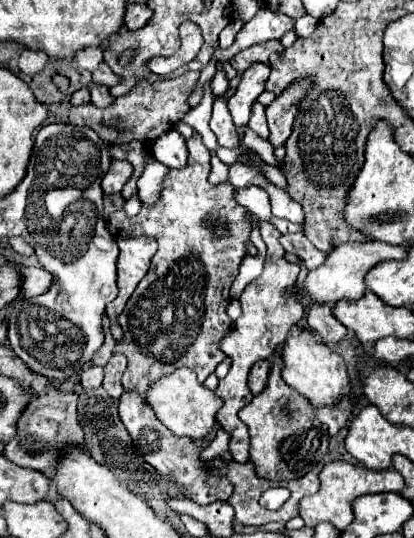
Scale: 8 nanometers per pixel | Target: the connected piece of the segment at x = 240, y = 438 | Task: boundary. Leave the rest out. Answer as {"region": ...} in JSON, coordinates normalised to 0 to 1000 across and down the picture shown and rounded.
{"region":[[[601,398],[601,409],[626,420],[630,442],[645,454],[645,483],[640,483],[635,509],[626,517],[616,517],[611,524],[601,524],[597,535],[587,539],[587,546],[577,550],[587,584],[558,602],[553,617],[529,632],[529,647],[543,654],[543,662],[558,665],[558,684],[553,684],[553,695],[539,706],[529,706],[529,717],[519,725],[519,732],[529,740],[539,740],[539,758],[524,766],[524,781],[539,792],[539,799],[548,799],[558,807],[553,840],[558,840],[563,855],[572,855],[572,859],[592,859],[601,851],[601,803],[597,803],[592,788],[582,784],[582,777],[572,773],[572,766],[611,743],[611,729],[597,717],[597,695],[621,669],[650,665],[669,651],[669,643],[679,643],[688,636],[698,610],[708,602],[717,602],[727,595],[727,587],[737,584],[737,572],[722,561],[717,543],[713,543],[722,494],[698,491],[688,483],[688,465],[674,450],[679,431],[655,413],[626,409],[611,398]]]}

